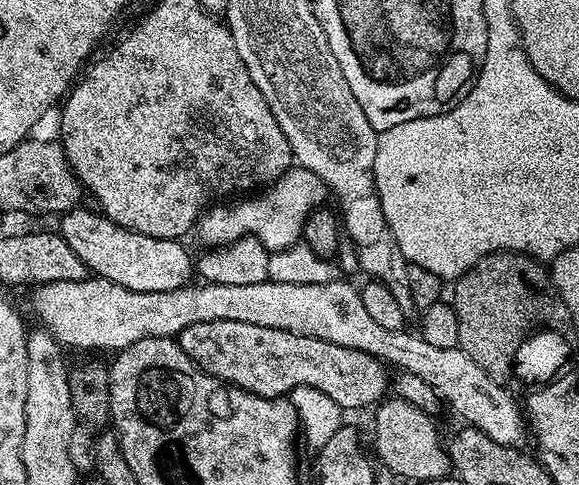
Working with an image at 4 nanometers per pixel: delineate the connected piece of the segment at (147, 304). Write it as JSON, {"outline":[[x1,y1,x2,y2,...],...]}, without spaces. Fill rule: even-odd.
{"outline":[[92,276,80,279,79,282,51,282,40,284,34,291,33,307,40,323,66,348,79,347,81,349,111,349,118,351,130,347,135,341,147,337,163,336,174,338,187,325,198,324,199,321,231,320,260,325,263,328,283,329,285,332,299,336,311,336,319,340,331,341,332,344,342,345,344,348,358,349,359,352,374,355,382,363,397,371,415,373,415,377,423,377,427,385,431,385,442,400,449,402,449,407,457,415,465,418,464,422,470,427,477,427,491,441,499,441,499,445,520,448,521,442,527,439,527,419,523,414,520,402,516,403,508,395,506,388,497,383,467,353,460,347,439,349,430,345,419,333,413,335,409,329,396,331,386,329,373,320,364,308,360,290,341,279,334,279,323,284,291,284,265,280,256,285,215,285,214,283,188,283,177,290,165,290,158,293,139,293,137,290,125,289,121,285,107,281,105,278]]}

